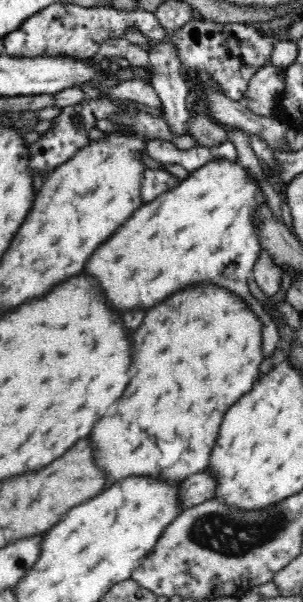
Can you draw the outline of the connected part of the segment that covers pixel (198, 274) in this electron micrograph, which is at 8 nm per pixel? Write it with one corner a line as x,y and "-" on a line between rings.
211,160
207,164
204,164
197,170
191,172
191,175
183,179
175,189
163,193
161,196
154,199
151,203
143,205
139,210
132,215
132,218
128,220
121,228
117,229
116,233
111,235
99,249
93,253
93,256
89,258
87,265
85,266
85,273
91,275
95,282
99,283
101,291
105,293
107,300
111,303
111,306
116,311
128,311
134,309
134,307
141,307
144,309
150,309
153,305
165,301
167,297
170,297
173,293
185,289
185,287
191,287
191,285
202,285
203,283
213,283
214,285
220,285
225,287
229,291
241,295
243,299
252,300
252,295
249,293
247,287
247,279
251,276
253,265
259,258
260,243
257,237
257,228
254,226
255,219
253,213
255,210
265,203
265,196
260,187
248,176
246,169
240,164
240,162
229,162
228,160

